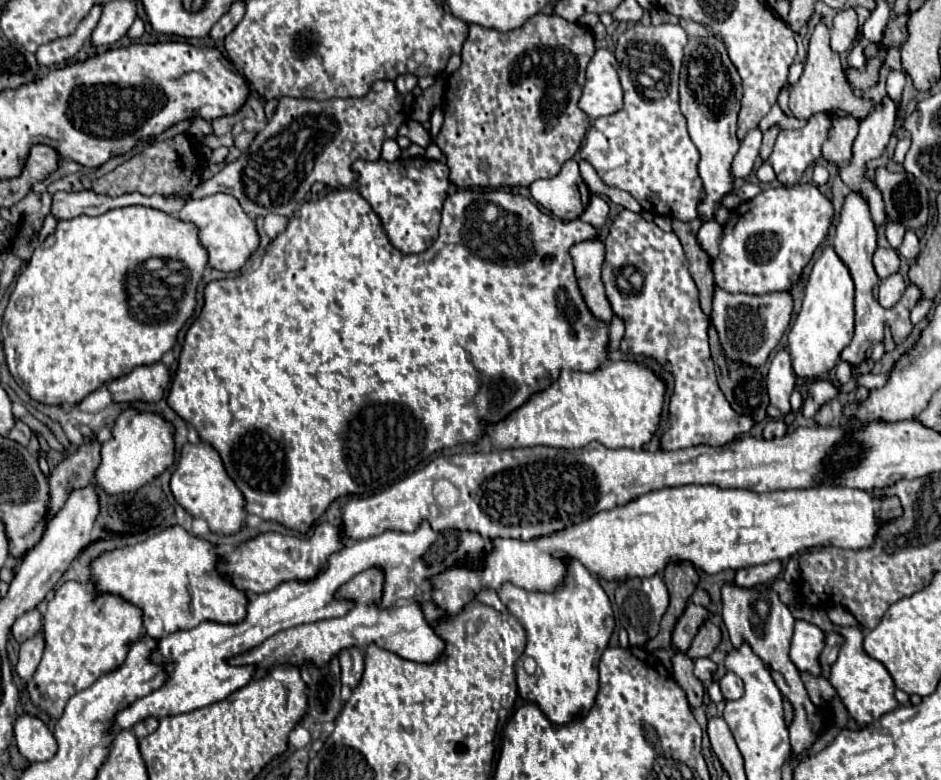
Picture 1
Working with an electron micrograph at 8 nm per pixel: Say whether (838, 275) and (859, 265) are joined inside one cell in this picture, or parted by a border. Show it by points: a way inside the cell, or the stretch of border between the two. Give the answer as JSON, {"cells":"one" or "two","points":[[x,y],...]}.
{"cells":"two","points":[[833,246],[836,253],[839,253],[840,259],[848,266],[855,283],[855,333],[850,344],[840,355]]}

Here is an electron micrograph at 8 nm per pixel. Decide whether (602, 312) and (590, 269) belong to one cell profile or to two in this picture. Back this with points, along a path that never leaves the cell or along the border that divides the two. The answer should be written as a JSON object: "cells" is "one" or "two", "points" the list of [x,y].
{"cells":"one","points":[[590,291]]}

